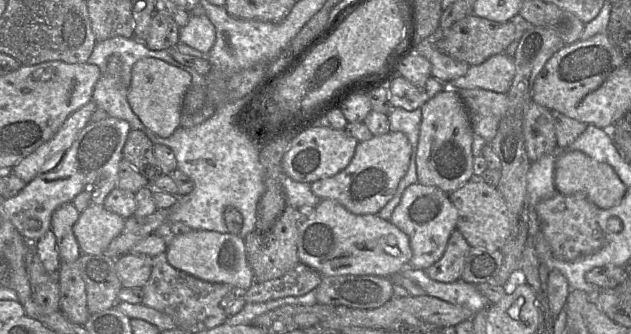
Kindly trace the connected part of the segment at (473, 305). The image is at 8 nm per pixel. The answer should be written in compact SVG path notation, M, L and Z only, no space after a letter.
M405 267L398 275L419 285L426 295L465 307L473 315L490 304L488 299L479 292L476 284L467 283L462 279L448 283L439 282L431 279L424 270L411 267Z

